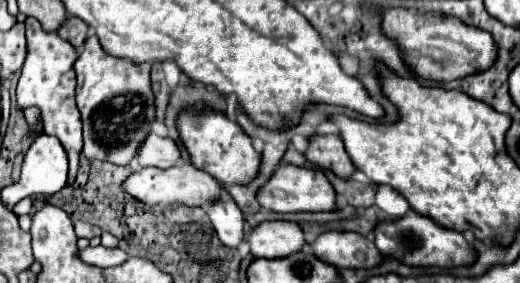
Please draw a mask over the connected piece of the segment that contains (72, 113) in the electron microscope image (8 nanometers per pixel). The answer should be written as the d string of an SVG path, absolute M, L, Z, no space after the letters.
M27 19L27 59L21 69L19 85L17 85L17 105L27 109L35 105L41 111L41 123L47 135L59 137L63 143L67 157L69 157L69 179L67 183L75 181L75 173L79 167L79 153L83 145L81 137L81 113L75 103L75 73L73 61L77 59L77 51L69 41L63 41L57 33L47 33L39 25L37 19Z

